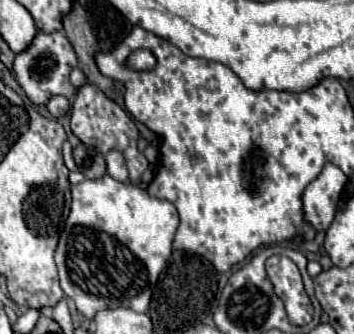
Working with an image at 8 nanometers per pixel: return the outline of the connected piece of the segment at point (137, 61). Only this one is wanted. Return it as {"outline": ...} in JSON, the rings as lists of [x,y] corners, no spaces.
{"outline":[[[134,51],[128,59],[128,67],[136,69],[136,71],[144,71],[144,69],[152,69],[156,65],[156,59],[150,51]]]}

